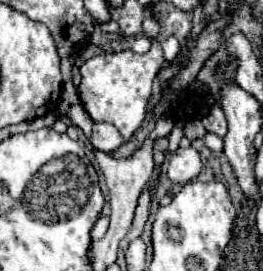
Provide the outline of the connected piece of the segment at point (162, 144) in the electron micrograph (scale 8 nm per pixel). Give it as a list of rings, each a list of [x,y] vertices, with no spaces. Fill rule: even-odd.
[[[164,137],[156,140],[156,145],[154,146],[154,159],[156,159],[156,169],[160,169],[165,159],[165,152],[168,149],[168,137]]]

